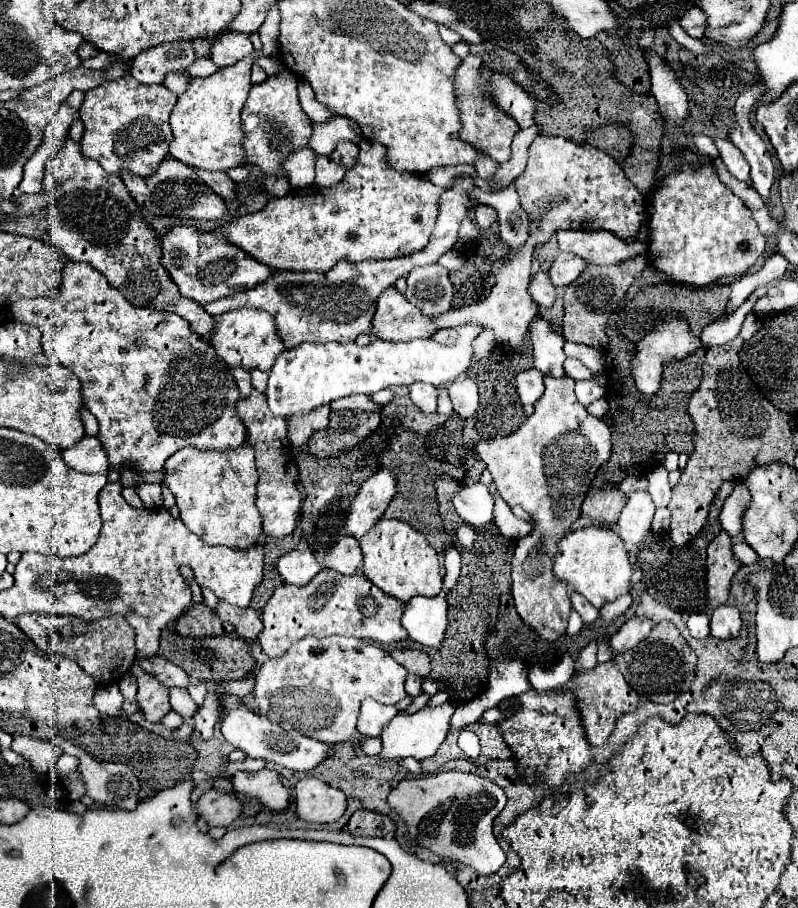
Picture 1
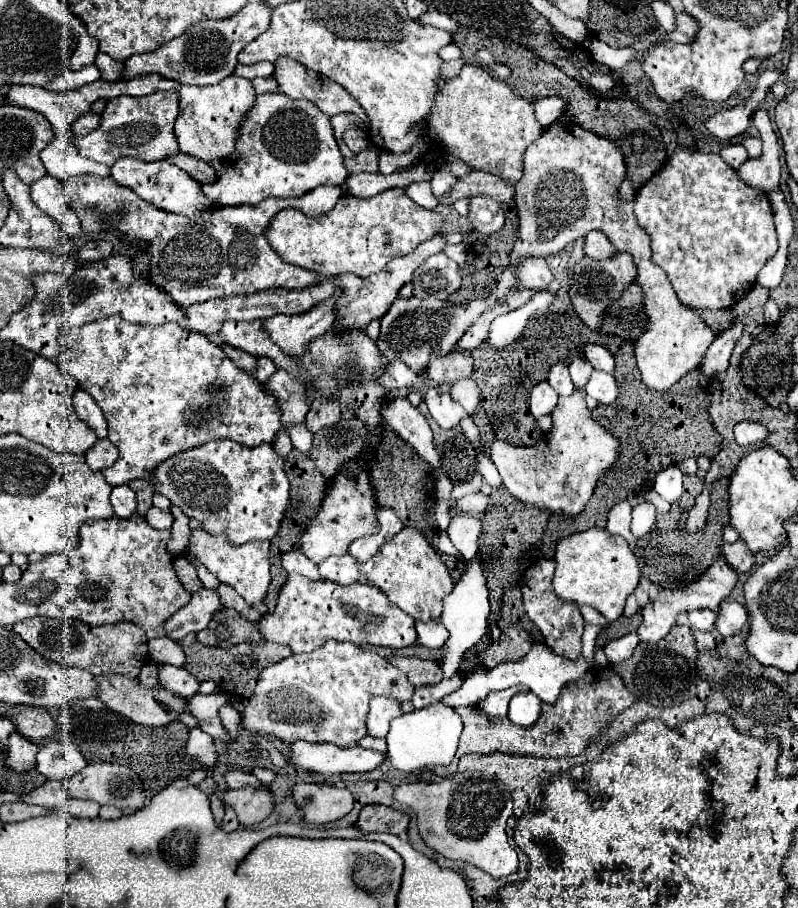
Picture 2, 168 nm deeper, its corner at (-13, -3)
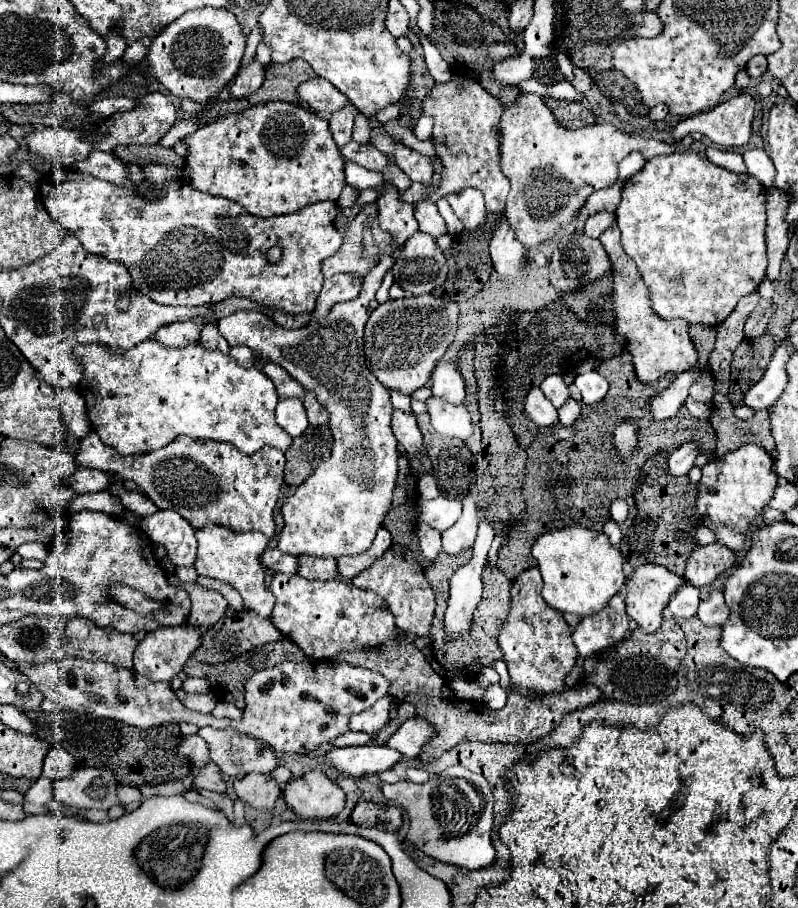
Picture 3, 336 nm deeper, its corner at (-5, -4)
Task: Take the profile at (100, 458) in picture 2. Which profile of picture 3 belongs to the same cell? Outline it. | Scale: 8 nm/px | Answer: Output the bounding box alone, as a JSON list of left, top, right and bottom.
[75,430,285,538]

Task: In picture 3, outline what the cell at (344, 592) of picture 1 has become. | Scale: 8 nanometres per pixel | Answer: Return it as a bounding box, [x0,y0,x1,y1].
[271,574,397,660]

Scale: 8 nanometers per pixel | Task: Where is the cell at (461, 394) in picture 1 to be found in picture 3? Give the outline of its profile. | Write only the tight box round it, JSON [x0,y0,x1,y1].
[431,360,465,404]

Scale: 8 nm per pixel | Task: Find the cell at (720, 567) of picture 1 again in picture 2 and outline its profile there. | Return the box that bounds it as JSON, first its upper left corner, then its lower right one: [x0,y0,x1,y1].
[637,557,739,643]

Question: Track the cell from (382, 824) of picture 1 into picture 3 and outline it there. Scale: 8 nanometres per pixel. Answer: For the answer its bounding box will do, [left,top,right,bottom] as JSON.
[351,802,401,832]

